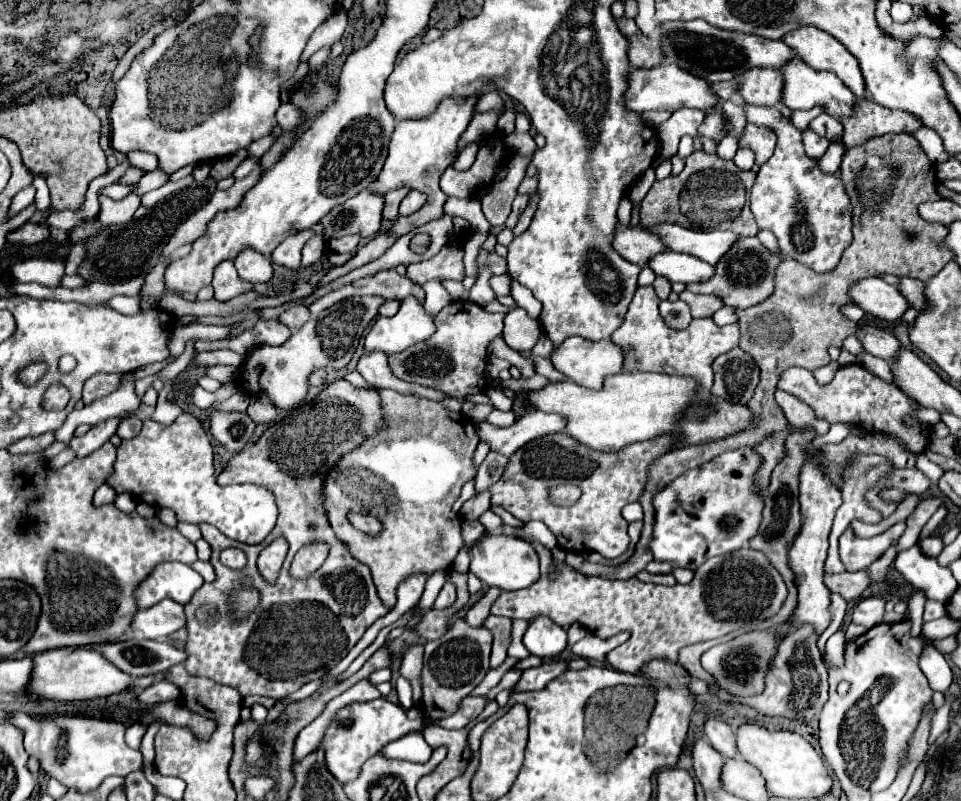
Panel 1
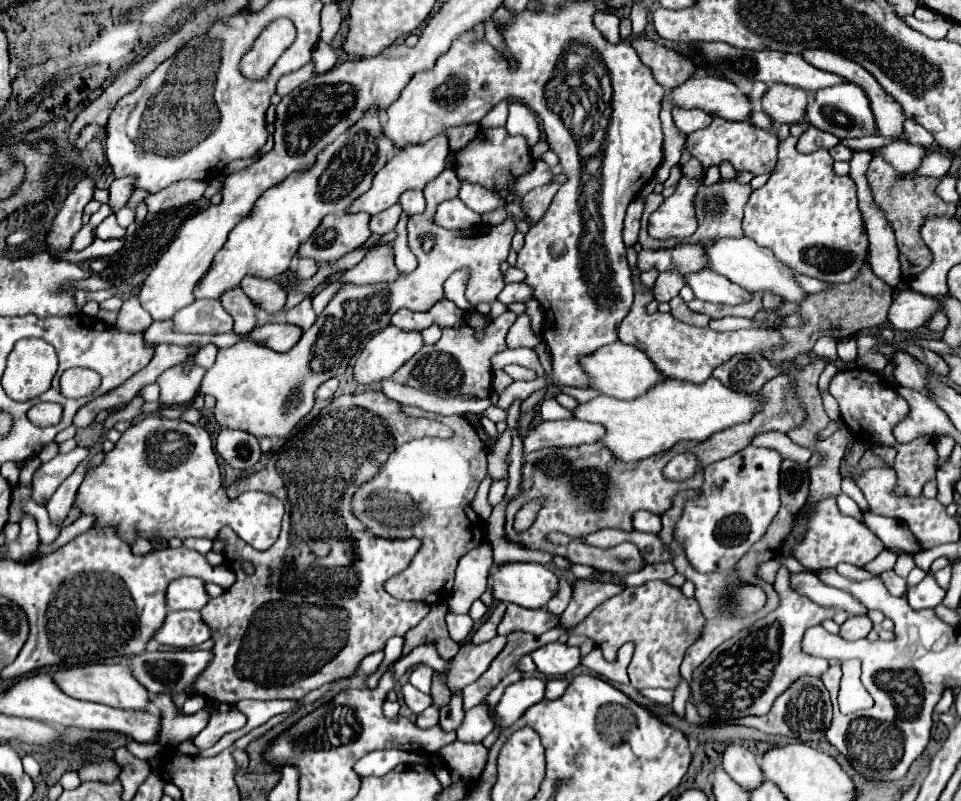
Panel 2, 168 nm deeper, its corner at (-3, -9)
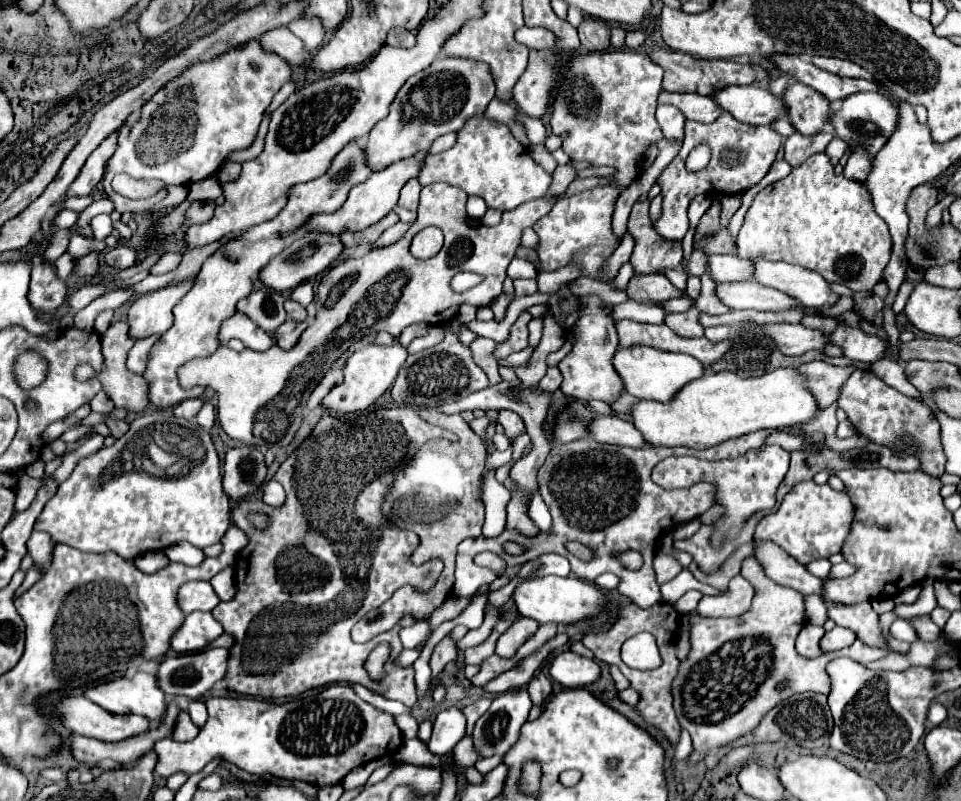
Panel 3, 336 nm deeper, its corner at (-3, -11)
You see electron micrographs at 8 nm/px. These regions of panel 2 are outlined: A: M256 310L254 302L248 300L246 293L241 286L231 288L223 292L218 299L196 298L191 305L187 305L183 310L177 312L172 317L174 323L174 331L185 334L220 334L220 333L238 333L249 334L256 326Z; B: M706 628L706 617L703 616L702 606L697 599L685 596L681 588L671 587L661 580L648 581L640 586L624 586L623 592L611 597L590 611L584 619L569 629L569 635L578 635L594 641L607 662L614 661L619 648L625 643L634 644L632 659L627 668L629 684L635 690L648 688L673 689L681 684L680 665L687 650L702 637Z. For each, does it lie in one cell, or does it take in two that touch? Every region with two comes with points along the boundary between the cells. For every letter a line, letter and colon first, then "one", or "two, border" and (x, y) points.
A: two, border (220, 300), (220, 305), (233, 320), (234, 331)
B: one

